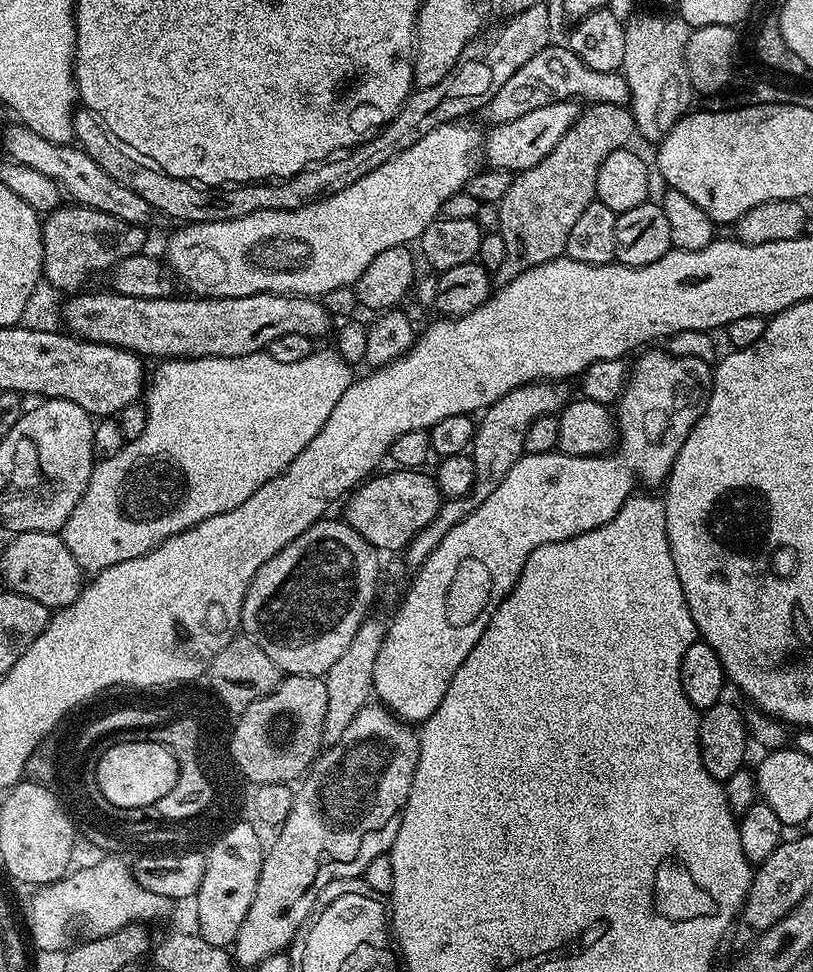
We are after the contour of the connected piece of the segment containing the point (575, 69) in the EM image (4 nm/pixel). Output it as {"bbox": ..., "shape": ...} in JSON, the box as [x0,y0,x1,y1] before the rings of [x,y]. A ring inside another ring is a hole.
{"bbox":[478,46,629,125],"shape":[[[549,46],[542,49],[526,66],[520,67],[506,82],[502,82],[502,90],[494,94],[484,103],[478,112],[479,118],[489,120],[489,125],[514,122],[514,118],[522,118],[522,114],[530,114],[530,110],[538,110],[538,106],[550,106],[550,102],[559,100],[575,100],[588,104],[622,104],[629,103],[627,79],[620,72],[599,72],[590,70],[578,54],[574,54],[567,46]]]}

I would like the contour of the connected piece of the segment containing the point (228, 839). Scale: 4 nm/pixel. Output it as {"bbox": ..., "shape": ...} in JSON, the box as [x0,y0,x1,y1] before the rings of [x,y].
{"bbox":[194,823,266,948],"shape":[[[233,823],[228,835],[224,834],[223,839],[211,847],[208,874],[202,877],[200,889],[194,897],[196,924],[200,927],[197,928],[198,935],[219,948],[228,948],[236,941],[246,910],[250,910],[250,902],[254,902],[258,890],[258,874],[262,870],[266,848],[260,845],[257,825],[252,824]]]}

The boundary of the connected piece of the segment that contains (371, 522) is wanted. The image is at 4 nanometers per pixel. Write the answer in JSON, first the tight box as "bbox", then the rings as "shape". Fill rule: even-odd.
{"bbox":[342,468,442,550],"shape":[[[401,468],[381,471],[364,481],[347,497],[342,519],[377,550],[407,549],[408,544],[438,514],[442,497],[435,479],[427,471]]]}

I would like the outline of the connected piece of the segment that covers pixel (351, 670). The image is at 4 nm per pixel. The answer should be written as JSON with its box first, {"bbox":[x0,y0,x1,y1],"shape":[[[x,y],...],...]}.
{"bbox":[322,618,386,745],"shape":[[[365,618],[358,626],[354,638],[350,638],[350,646],[342,650],[342,658],[330,666],[330,670],[323,677],[326,686],[326,714],[322,719],[322,734],[324,730],[325,745],[336,744],[338,738],[346,731],[346,726],[354,722],[354,714],[358,710],[367,708],[373,699],[372,683],[374,682],[374,662],[378,662],[378,650],[382,650],[382,642],[386,631],[385,621]]]}

